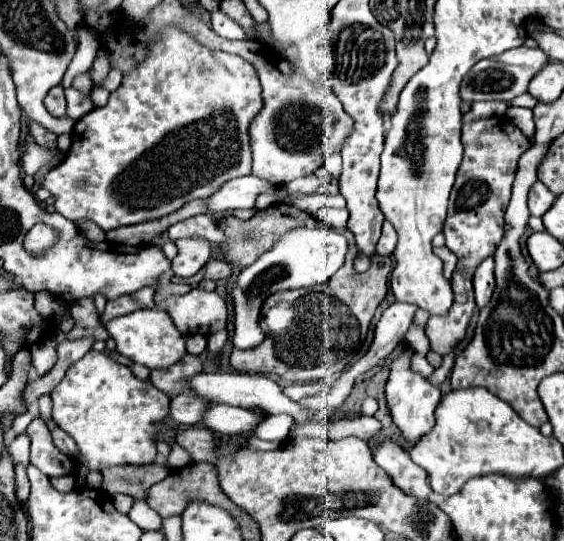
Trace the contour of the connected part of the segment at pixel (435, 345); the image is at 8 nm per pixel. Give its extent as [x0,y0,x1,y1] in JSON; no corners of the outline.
[426,115,530,355]

